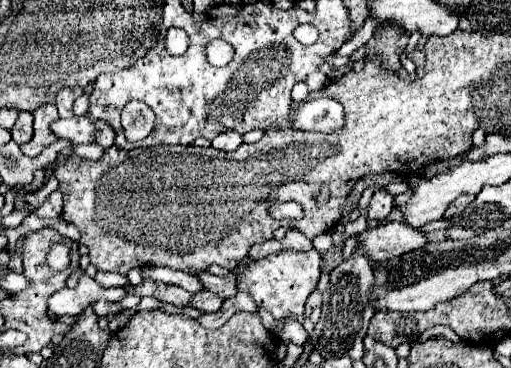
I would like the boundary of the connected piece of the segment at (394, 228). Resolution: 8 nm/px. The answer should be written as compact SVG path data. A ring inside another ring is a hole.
M390 221L386 225L368 227L366 231L362 231L358 249L380 263L404 255L408 251L420 249L426 243L426 235L420 229L400 221Z

